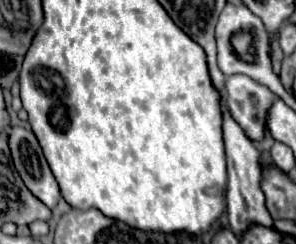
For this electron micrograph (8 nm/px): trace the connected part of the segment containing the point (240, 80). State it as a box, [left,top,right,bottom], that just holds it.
[225,76,273,142]

